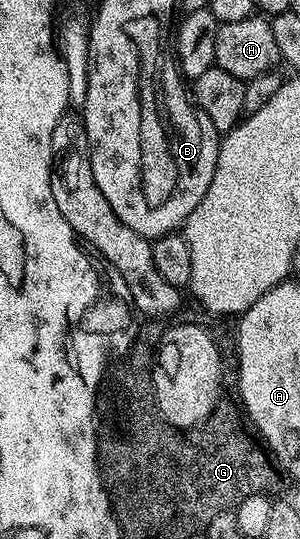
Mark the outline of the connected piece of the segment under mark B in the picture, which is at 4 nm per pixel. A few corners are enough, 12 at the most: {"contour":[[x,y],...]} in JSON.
{"contour":[[180,90],[84,101],[89,164],[123,225],[180,232],[215,177],[221,139]]}

